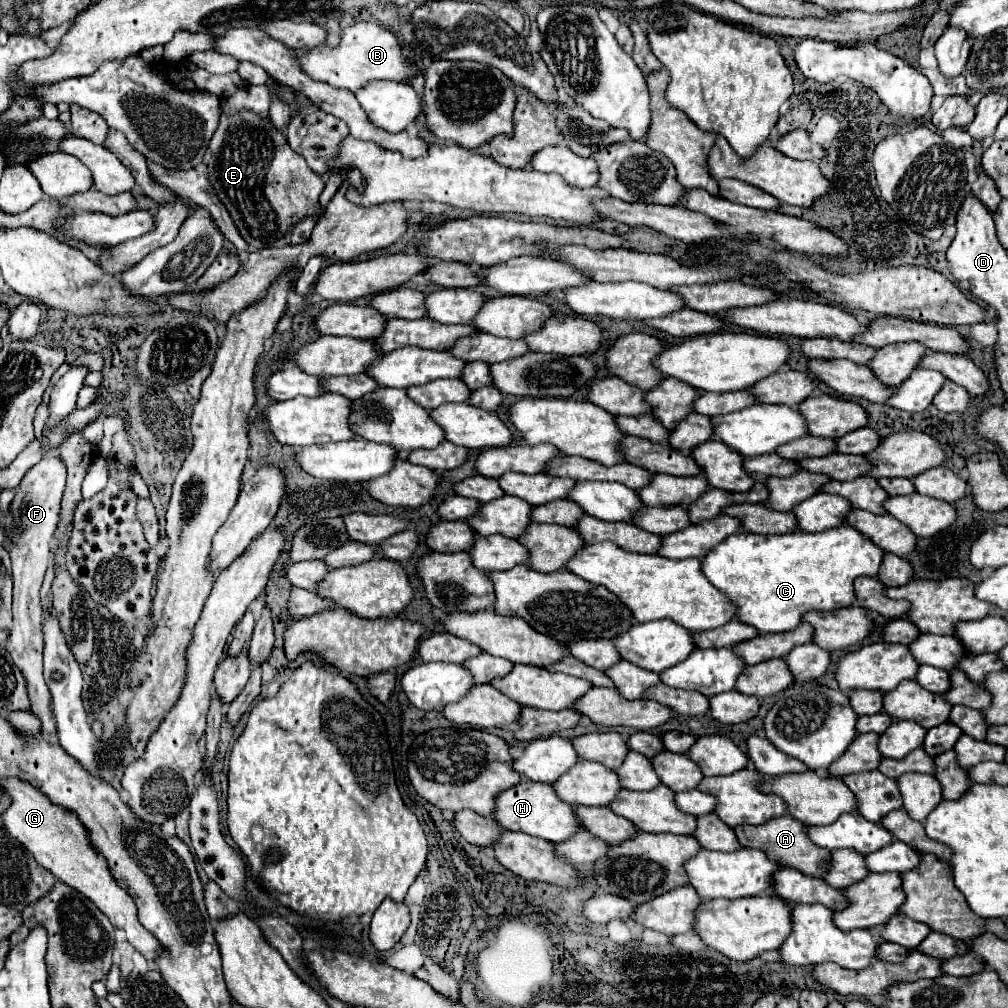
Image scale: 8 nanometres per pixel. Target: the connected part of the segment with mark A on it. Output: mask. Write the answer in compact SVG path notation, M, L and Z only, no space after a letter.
M786 814L780 818L772 818L766 824L760 826L738 826L736 836L740 840L740 844L744 848L756 848L766 852L770 858L778 860L784 866L796 868L808 876L818 876L822 878L828 872L828 862L830 862L830 852L826 852L824 848L818 848L808 836L806 836L806 828L804 824L800 824L800 820L796 820L794 816Z

